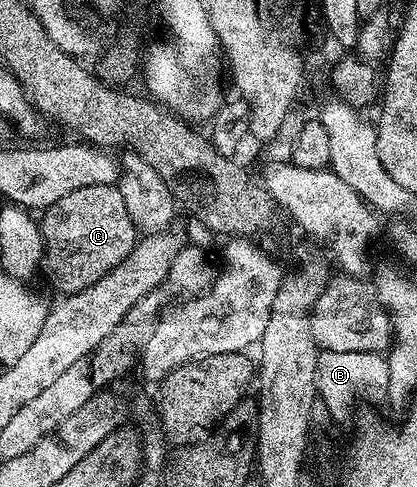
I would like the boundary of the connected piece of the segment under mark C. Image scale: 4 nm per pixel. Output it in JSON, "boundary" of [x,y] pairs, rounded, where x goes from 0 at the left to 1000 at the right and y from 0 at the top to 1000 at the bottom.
{"boundary":[[[278,380],[187,384],[187,392],[149,400],[139,417],[103,431],[91,460],[106,495],[106,544],[153,606],[235,581],[245,565],[312,524],[331,493],[326,462],[312,450],[312,433],[302,433],[302,409],[293,409],[293,392]]]}

